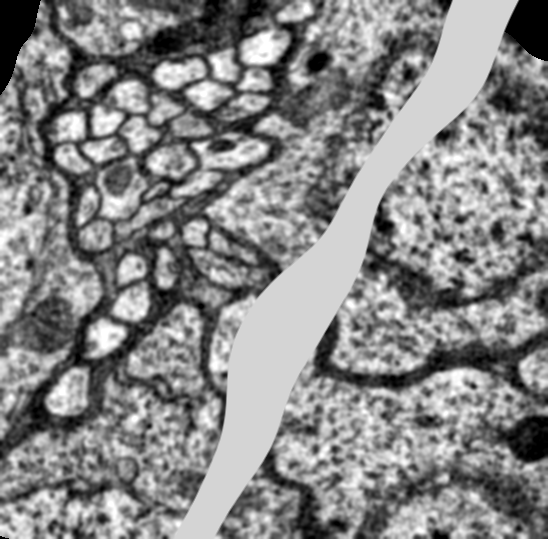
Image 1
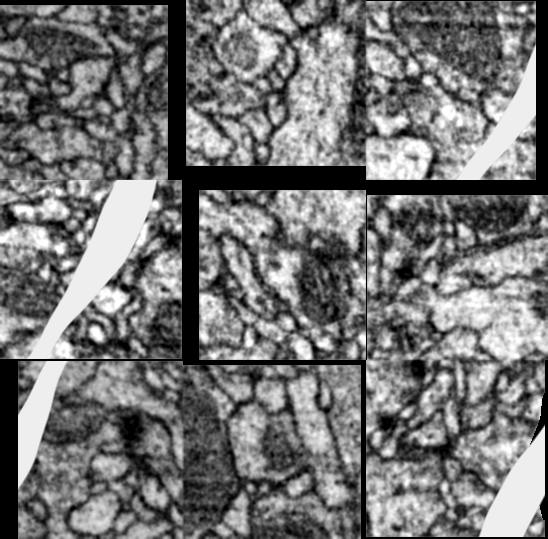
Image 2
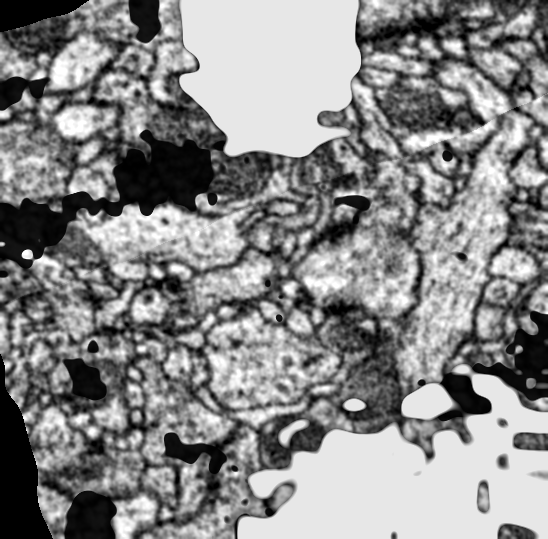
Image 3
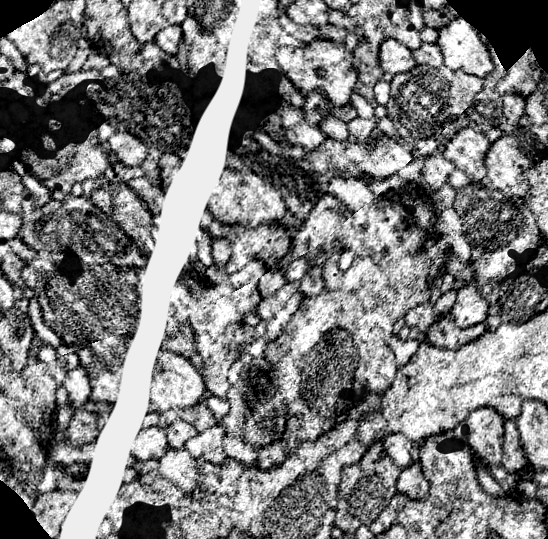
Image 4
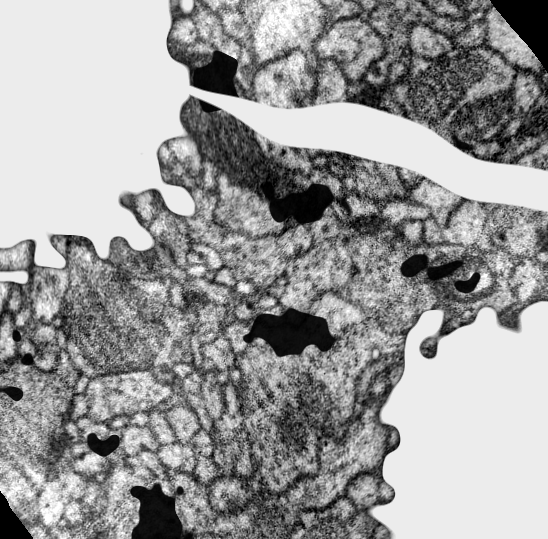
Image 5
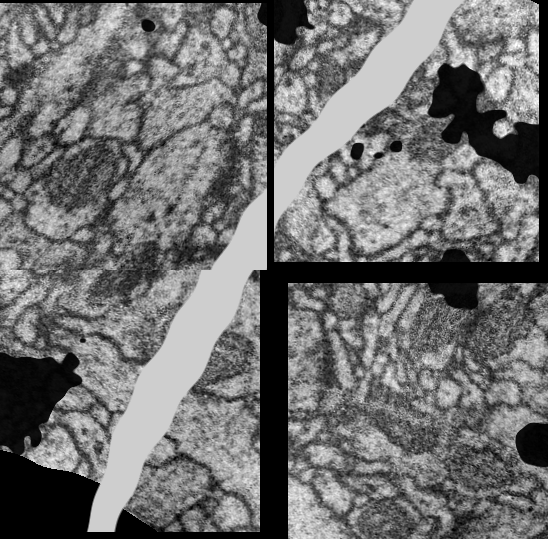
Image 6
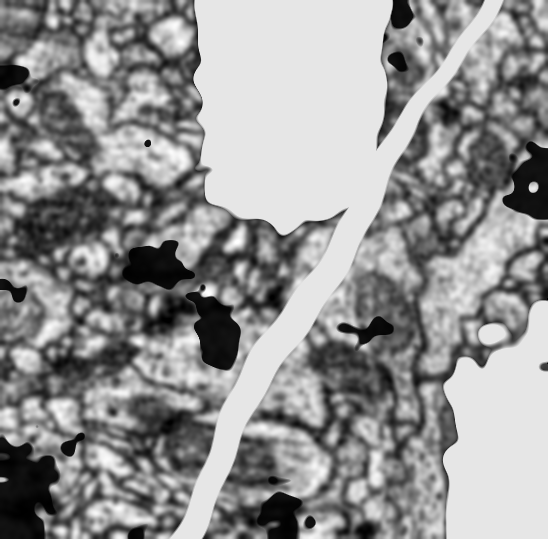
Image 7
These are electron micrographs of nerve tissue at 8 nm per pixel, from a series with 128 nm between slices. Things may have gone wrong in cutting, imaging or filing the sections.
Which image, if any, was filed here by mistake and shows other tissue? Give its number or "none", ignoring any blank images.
1

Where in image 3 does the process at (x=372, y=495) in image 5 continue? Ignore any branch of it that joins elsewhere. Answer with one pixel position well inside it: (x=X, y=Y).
(x=513, y=263)

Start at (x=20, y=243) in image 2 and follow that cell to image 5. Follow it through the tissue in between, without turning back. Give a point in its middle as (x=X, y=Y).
(x=182, y=143)

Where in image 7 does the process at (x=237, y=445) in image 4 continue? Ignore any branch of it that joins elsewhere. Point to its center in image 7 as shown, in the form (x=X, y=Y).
(x=400, y=432)

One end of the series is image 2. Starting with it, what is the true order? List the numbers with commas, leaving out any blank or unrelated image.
2, 3, 6, 7, 4, 5

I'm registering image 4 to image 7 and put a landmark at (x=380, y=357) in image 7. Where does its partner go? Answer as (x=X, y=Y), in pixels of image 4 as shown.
(x=293, y=400)

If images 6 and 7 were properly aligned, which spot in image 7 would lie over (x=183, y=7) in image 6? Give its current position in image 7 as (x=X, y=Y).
(x=22, y=408)

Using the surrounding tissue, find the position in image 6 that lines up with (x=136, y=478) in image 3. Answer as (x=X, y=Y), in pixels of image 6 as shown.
(x=181, y=11)

